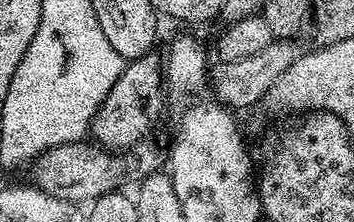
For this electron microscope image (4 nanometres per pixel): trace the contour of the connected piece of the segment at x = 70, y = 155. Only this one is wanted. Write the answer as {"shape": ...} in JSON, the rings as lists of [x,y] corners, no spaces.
{"shape":[[[85,139],[56,145],[32,162],[32,184],[43,192],[50,193],[55,199],[92,203],[104,193],[112,193],[125,187],[128,181],[140,183],[147,175],[162,172],[167,161],[166,154],[151,140],[138,141],[124,151],[110,151]]]}

